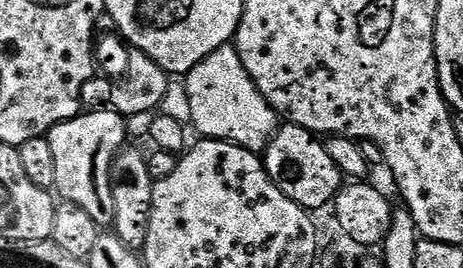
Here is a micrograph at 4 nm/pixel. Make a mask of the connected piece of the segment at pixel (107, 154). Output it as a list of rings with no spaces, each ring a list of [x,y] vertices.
[[[107,107],[100,113],[83,111],[78,117],[52,127],[49,136],[57,167],[55,189],[58,196],[88,212],[100,227],[114,226],[111,162],[115,154],[124,148],[126,141],[123,140],[129,137],[124,118]]]

